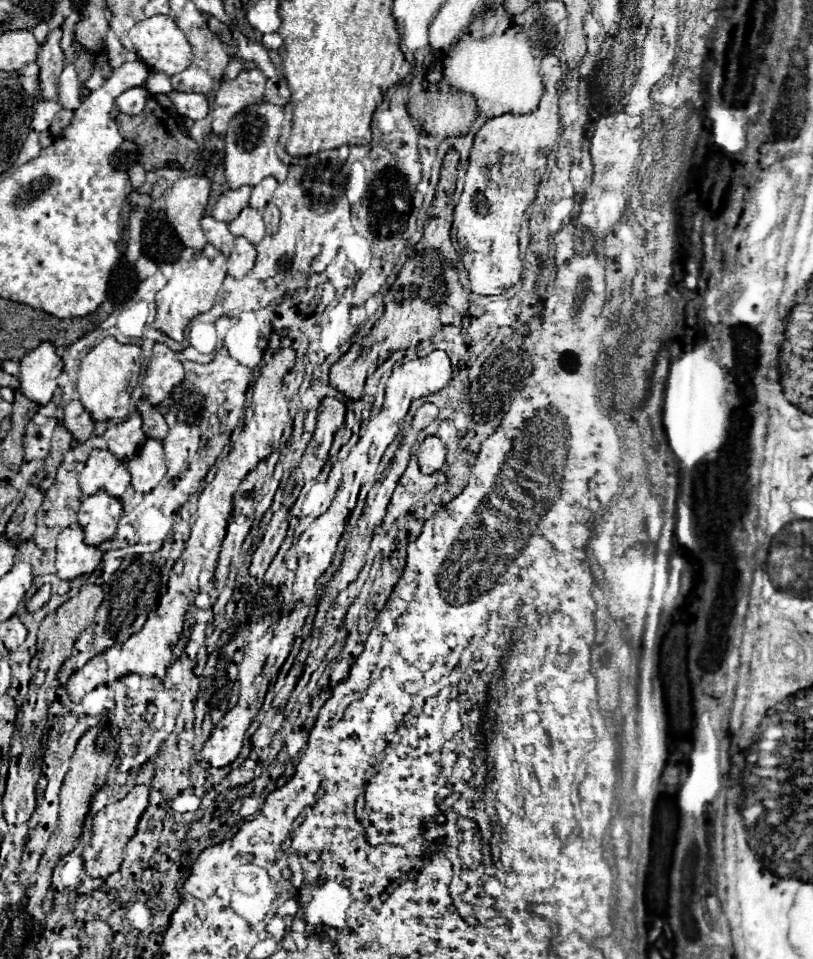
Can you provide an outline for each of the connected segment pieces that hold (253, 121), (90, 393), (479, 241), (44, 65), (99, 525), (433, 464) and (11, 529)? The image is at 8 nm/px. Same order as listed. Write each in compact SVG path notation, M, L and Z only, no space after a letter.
M256 102L238 112L228 126L226 132L226 156L224 156L224 168L226 168L226 180L230 188L240 188L244 184L256 186L266 176L274 176L278 182L284 182L288 176L288 164L280 162L276 156L276 144L282 130L284 112L282 106L272 102Z
M112 336L104 338L82 358L76 390L80 394L80 402L94 420L122 420L128 416L130 394L140 376L140 360L142 348L138 344L120 344Z
M552 54L542 60L544 96L538 110L516 116L502 114L490 118L474 138L466 184L456 204L451 227L452 244L468 272L470 290L474 294L502 294L522 276L518 254L518 234L526 208L534 202L538 184L546 172L546 156L558 140L560 116L558 98L564 86L560 60Z
M54 28L38 52L36 62L40 66L40 92L44 100L58 98L58 78L66 62L64 52L60 48L60 40L62 40L62 28Z
M104 490L88 496L78 512L78 522L84 528L84 542L98 546L104 540L112 538L122 516L122 502L106 494Z
M426 436L426 440L418 446L418 464L422 474L434 474L444 466L446 460L446 446L436 436Z
M30 484L26 488L24 500L12 514L8 526L6 526L6 538L14 540L16 544L32 538L36 528L36 510L44 500L44 490L38 484Z

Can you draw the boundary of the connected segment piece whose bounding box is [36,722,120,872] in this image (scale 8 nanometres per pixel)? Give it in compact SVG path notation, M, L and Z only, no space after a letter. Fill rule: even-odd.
M104 722L104 724L92 726L90 730L86 730L84 736L78 740L76 752L74 752L72 762L70 762L70 770L66 772L64 784L62 784L62 790L60 790L60 818L58 818L58 826L56 826L56 832L52 834L46 850L44 850L44 856L42 856L40 866L38 866L36 872L52 872L54 866L58 864L58 860L62 856L66 856L70 850L76 848L78 838L82 834L84 818L86 818L86 814L90 810L90 800L106 784L108 768L112 766L112 762L116 758L116 752L120 748L118 732L120 732L120 728L116 724Z

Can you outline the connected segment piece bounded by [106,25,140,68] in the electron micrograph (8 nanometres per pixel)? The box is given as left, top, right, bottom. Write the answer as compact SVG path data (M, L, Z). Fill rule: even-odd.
M110 25L106 36L106 50L108 50L108 64L112 68L120 68L124 62L130 62L130 60L140 60L134 52L126 50L120 44L120 40L116 37L116 33Z

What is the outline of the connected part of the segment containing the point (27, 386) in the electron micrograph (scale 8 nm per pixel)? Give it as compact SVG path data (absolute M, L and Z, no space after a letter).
M40 342L20 360L20 388L36 404L48 404L58 388L56 378L62 374L62 360L50 342Z

